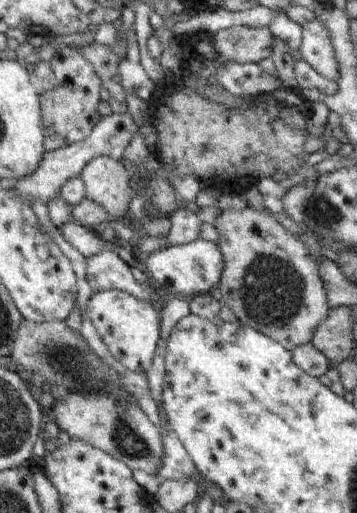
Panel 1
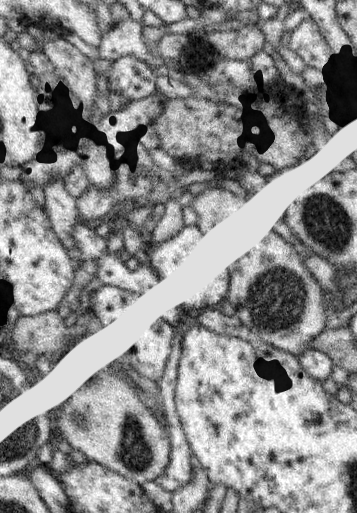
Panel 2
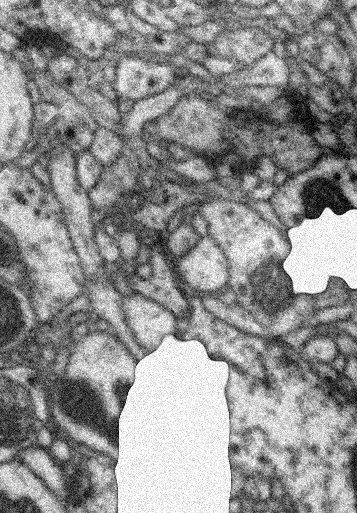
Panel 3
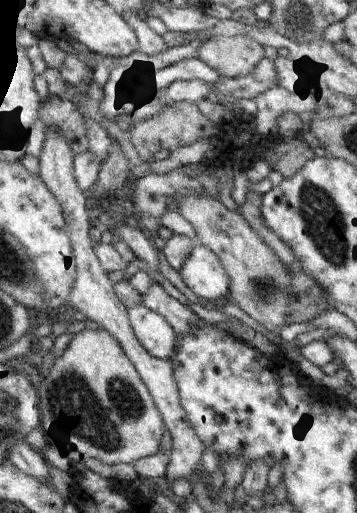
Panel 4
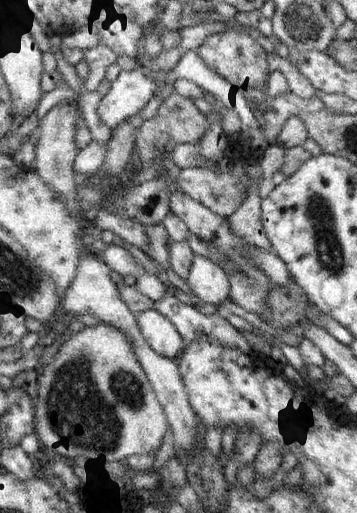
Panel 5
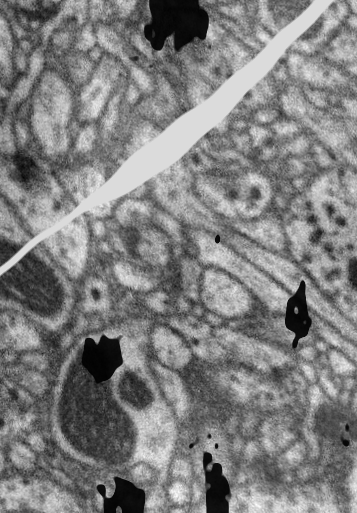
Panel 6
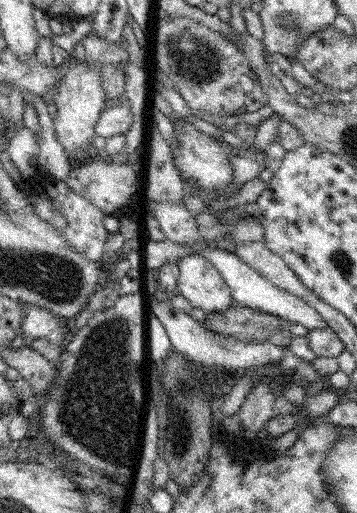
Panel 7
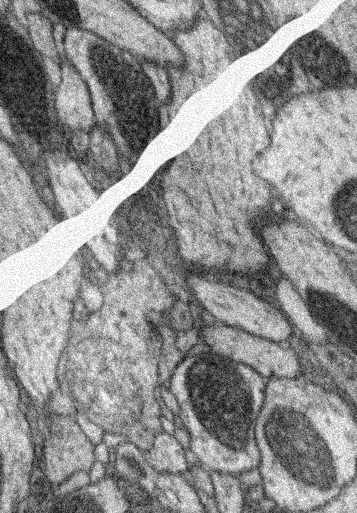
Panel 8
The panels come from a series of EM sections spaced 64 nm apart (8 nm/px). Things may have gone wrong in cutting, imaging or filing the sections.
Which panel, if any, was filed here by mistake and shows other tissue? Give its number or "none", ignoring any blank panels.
8

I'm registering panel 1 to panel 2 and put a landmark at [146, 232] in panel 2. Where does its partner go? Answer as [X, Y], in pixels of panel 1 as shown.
[152, 241]

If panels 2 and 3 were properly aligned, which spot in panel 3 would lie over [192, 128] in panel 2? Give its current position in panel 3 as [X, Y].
[204, 130]

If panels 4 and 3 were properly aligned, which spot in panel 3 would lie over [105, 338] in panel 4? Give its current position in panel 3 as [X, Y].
[112, 333]

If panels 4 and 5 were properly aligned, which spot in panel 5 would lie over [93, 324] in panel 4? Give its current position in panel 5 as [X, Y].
[95, 327]

